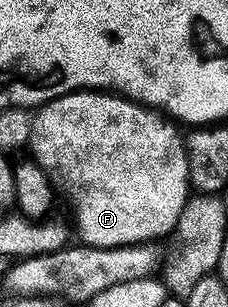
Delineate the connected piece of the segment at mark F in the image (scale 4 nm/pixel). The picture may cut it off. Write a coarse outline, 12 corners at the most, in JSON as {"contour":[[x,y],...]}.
{"contour":[[96,89],[29,152],[87,246],[157,242],[192,190],[173,120]]}

